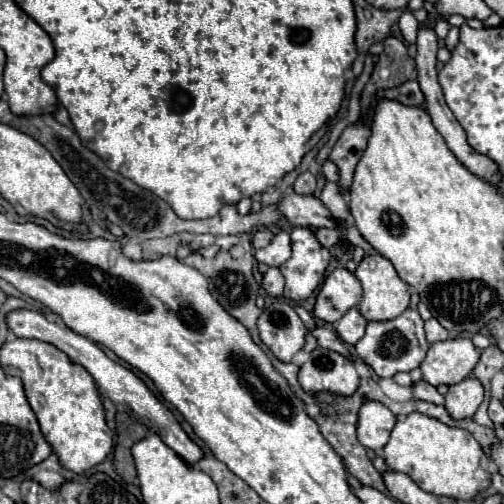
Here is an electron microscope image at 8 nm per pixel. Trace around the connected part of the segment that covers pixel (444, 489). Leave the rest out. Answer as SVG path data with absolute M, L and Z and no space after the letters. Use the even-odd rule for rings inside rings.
M411 412L397 420L383 448L383 458L387 468L411 476L417 486L437 496L471 500L491 484L491 474L487 470L489 456L477 440L463 428L451 428L421 412Z

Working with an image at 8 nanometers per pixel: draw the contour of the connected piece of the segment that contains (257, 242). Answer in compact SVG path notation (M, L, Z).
M265 228L265 230L255 232L255 234L253 234L253 248L255 248L255 250L265 248L265 246L273 240L273 236L275 236L275 234L273 234L271 230L267 230L267 228Z

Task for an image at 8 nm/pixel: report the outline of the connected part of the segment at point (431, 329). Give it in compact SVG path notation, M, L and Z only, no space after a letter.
M431 318L431 320L425 322L425 334L427 334L427 340L429 340L429 342L445 340L445 338L449 336L449 332L447 332L435 318Z

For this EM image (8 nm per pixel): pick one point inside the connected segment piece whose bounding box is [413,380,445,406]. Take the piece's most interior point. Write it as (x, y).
(423, 391)

